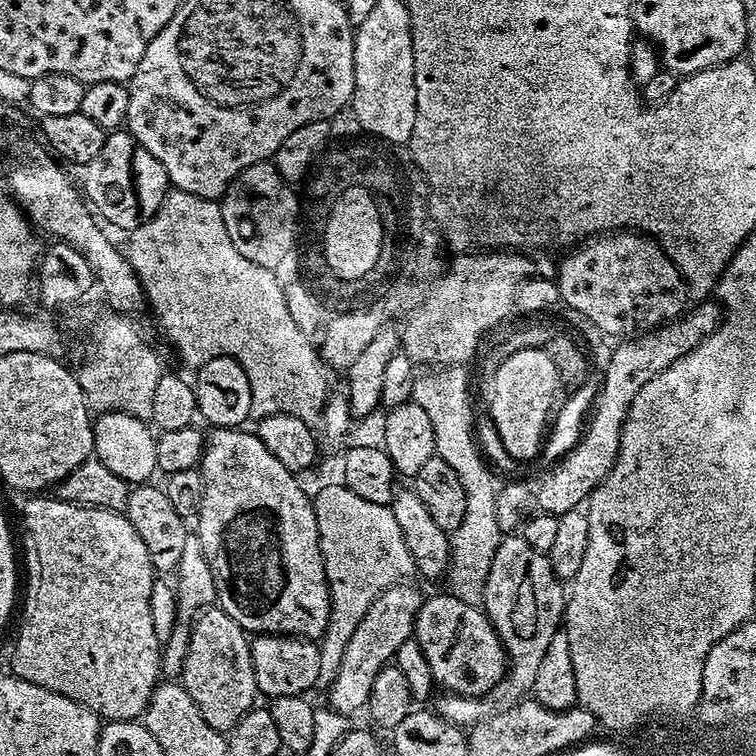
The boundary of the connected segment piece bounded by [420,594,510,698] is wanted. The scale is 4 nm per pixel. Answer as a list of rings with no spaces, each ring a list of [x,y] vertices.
[[[451,594],[432,597],[429,595],[424,605],[420,607],[422,622],[426,622],[426,612],[464,612],[462,634],[460,634],[460,640],[456,640],[454,644],[454,654],[450,662],[442,664],[440,660],[438,664],[434,664],[432,678],[439,687],[440,684],[444,687],[441,689],[450,694],[461,692],[464,696],[480,698],[505,683],[503,680],[506,680],[510,672],[510,657],[492,621],[486,618],[485,613],[477,605],[462,602],[457,596]]]

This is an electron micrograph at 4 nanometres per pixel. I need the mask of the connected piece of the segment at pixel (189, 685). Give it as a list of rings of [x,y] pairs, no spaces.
[[[223,607],[208,608],[201,614],[200,621],[195,621],[182,683],[190,698],[194,698],[202,718],[221,734],[231,732],[248,712],[257,707],[258,689],[249,633],[230,618]]]

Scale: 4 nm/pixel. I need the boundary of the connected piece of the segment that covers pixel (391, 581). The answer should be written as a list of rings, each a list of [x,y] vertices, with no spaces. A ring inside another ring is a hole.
[[[343,486],[324,487],[314,496],[314,507],[320,527],[328,588],[332,592],[332,621],[322,637],[320,654],[320,684],[330,686],[342,666],[346,646],[350,646],[350,638],[354,638],[354,630],[358,630],[362,618],[366,618],[370,606],[374,606],[383,592],[407,581],[404,580],[407,576],[415,577],[418,569],[391,507],[366,502],[360,493],[351,492]]]

